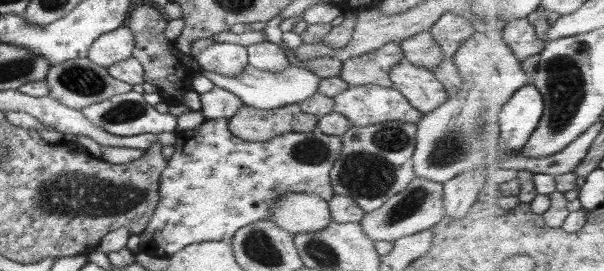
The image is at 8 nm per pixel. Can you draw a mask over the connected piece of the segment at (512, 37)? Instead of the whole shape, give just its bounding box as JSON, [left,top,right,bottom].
[502,18,545,61]

